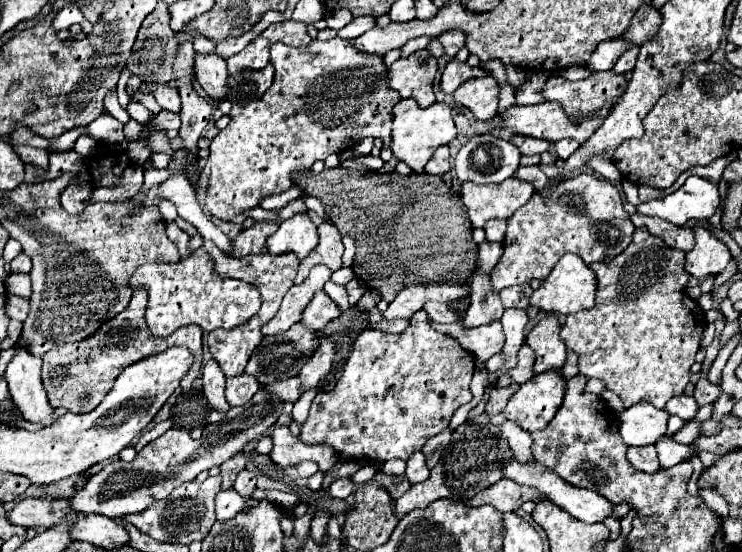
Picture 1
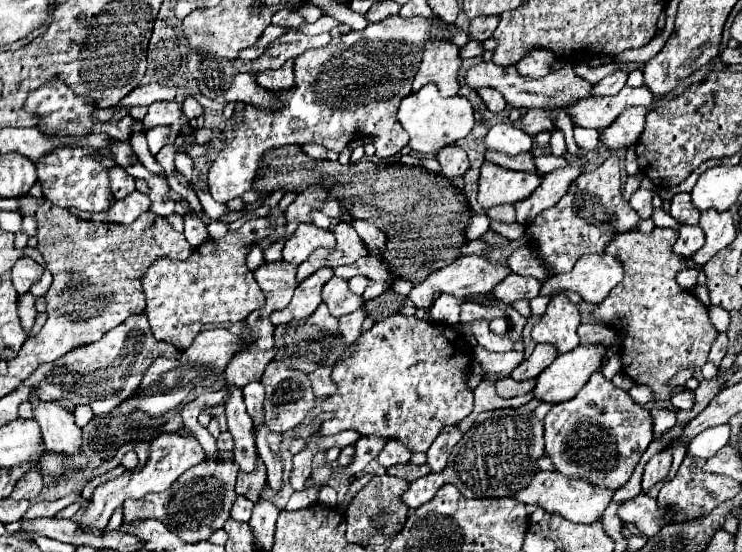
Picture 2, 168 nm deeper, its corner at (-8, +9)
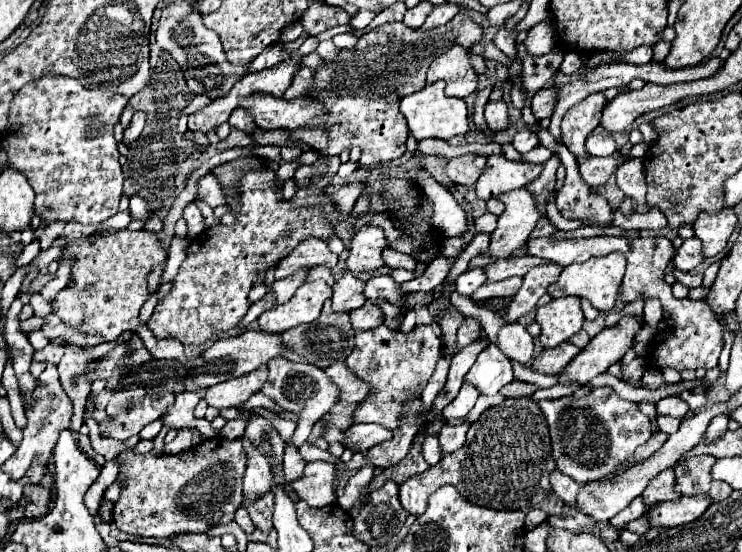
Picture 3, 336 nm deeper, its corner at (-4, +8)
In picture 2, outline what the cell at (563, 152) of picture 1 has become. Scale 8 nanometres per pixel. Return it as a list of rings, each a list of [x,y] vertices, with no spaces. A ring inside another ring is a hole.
[[[575,127],[575,141],[579,145],[581,151],[593,151],[599,147],[599,131],[593,129],[583,129],[583,127]]]

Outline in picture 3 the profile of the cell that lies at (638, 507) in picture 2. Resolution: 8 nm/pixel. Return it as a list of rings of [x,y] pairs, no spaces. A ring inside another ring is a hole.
[[[705,494],[683,496],[677,502],[657,504],[653,508],[649,508],[647,514],[653,522],[653,528],[683,526],[683,524],[689,524],[689,522],[697,520],[709,508],[709,504],[711,504],[711,500]]]

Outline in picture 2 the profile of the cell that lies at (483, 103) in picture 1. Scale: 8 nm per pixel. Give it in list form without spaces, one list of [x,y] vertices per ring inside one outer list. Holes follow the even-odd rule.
[[[481,87],[481,89],[477,89],[477,93],[479,93],[479,97],[483,99],[483,103],[487,105],[489,111],[499,113],[499,111],[505,109],[505,99],[503,99],[503,95],[497,89],[493,89],[493,87]]]

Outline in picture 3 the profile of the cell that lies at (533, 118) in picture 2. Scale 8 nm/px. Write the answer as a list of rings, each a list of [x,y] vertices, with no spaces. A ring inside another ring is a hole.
[[[543,88],[539,90],[533,100],[531,100],[531,110],[535,114],[537,120],[543,120],[543,118],[549,118],[553,114],[553,108],[557,104],[557,90],[553,88]]]

